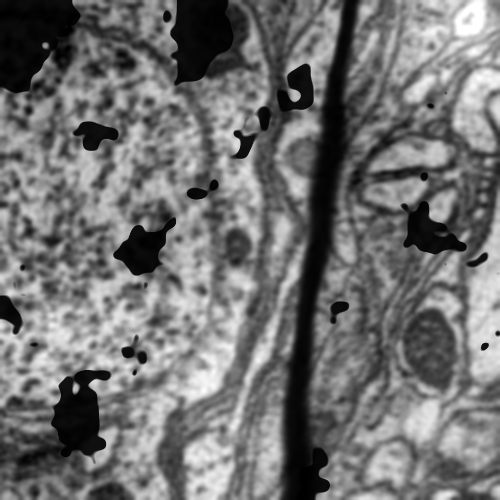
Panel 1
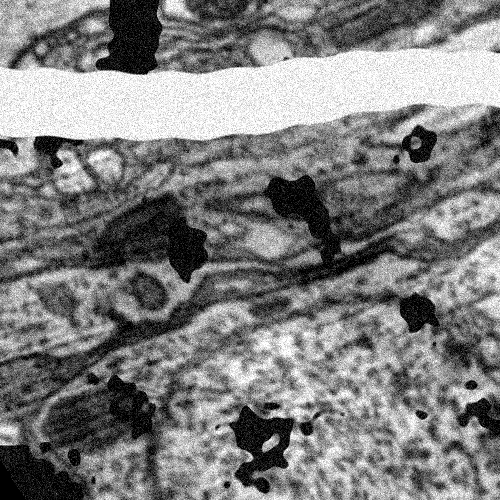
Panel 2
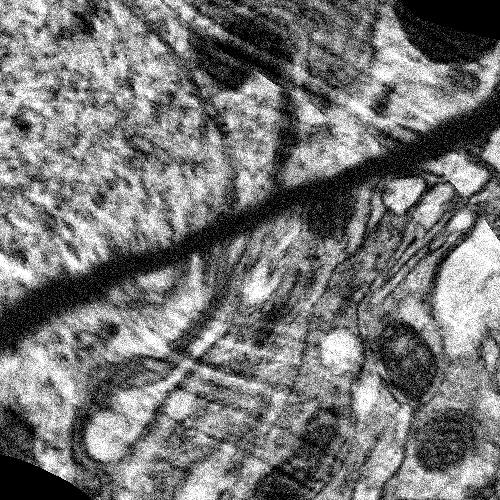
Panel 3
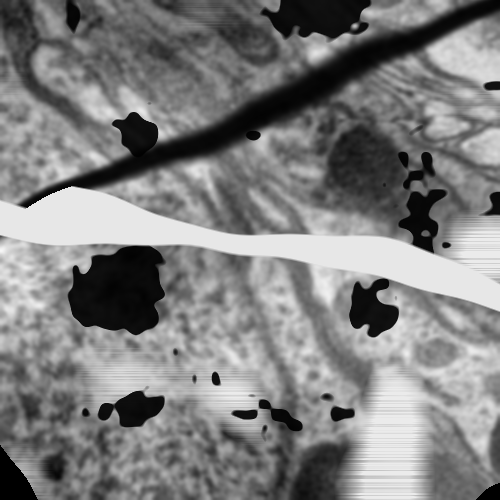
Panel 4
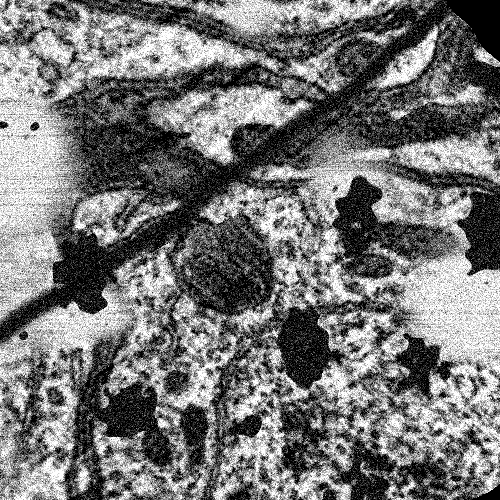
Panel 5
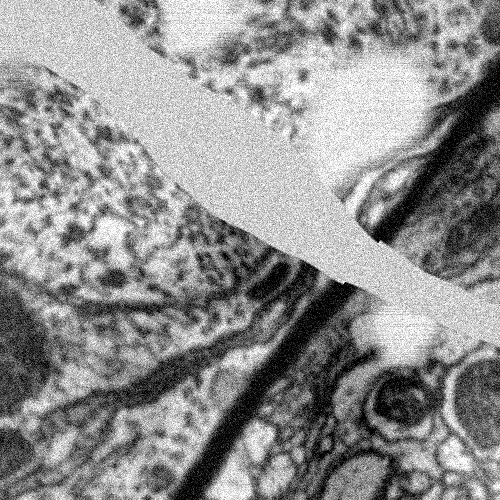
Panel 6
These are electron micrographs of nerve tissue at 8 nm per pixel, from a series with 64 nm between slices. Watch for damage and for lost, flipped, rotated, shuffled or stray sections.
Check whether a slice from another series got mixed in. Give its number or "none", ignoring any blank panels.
5

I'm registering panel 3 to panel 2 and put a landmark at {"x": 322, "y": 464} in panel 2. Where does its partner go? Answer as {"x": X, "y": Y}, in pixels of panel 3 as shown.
{"x": 50, "y": 134}

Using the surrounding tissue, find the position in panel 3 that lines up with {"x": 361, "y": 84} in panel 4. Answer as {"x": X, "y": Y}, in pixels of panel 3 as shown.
{"x": 378, "y": 262}

